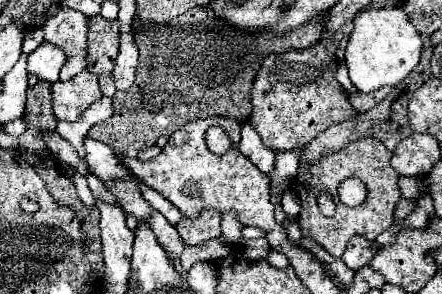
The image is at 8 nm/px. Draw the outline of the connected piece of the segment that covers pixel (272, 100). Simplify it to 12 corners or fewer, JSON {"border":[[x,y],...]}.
{"border":[[343,33],[267,55],[249,123],[303,149],[357,115],[335,77]]}

